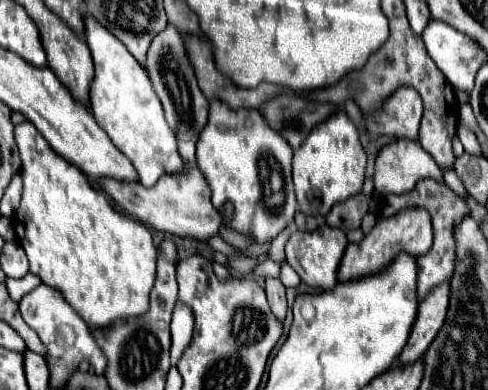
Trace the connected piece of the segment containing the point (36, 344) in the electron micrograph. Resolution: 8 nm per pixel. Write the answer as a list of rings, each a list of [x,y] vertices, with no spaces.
[[[23,321],[23,329],[17,329],[17,333],[25,339],[25,343],[27,343],[27,349],[29,351],[35,351],[35,353],[41,353],[41,355],[45,355],[45,347],[43,347],[43,343],[39,341],[39,337],[25,325],[25,321]]]

